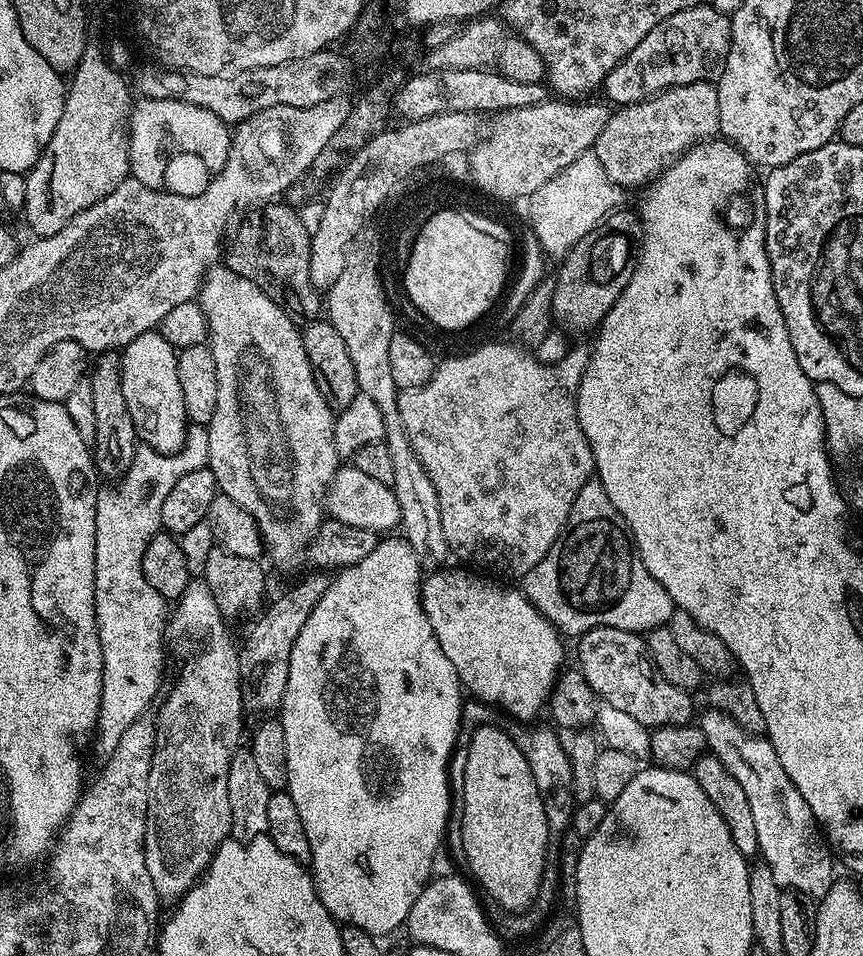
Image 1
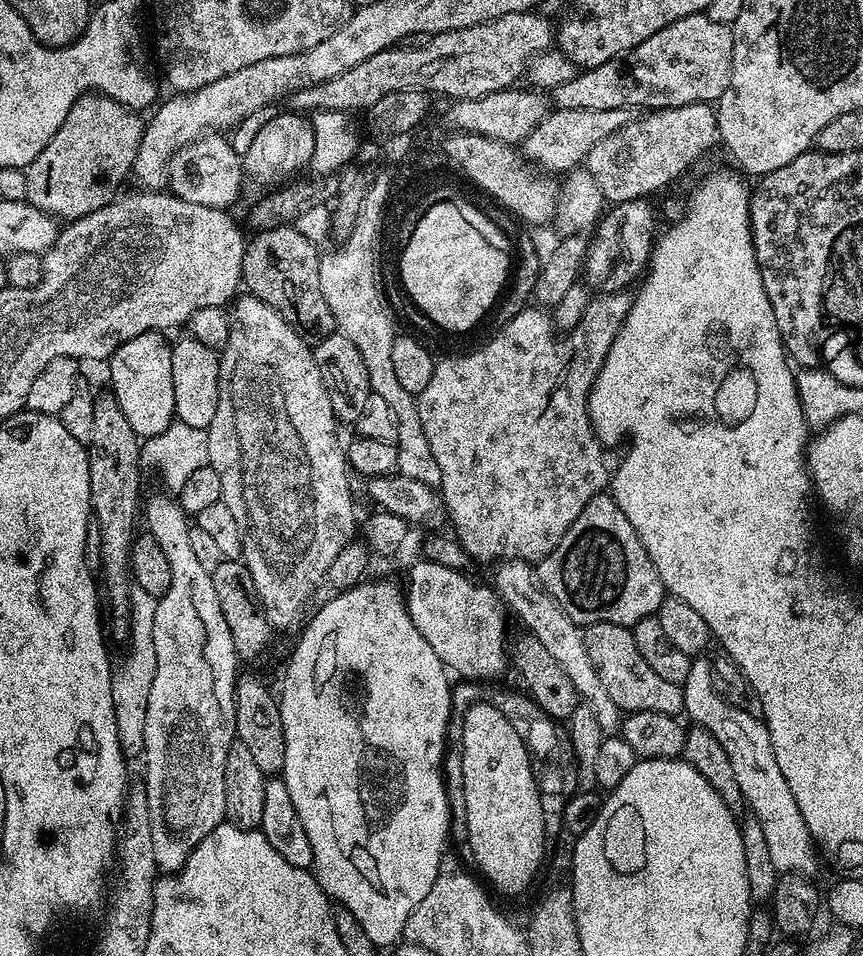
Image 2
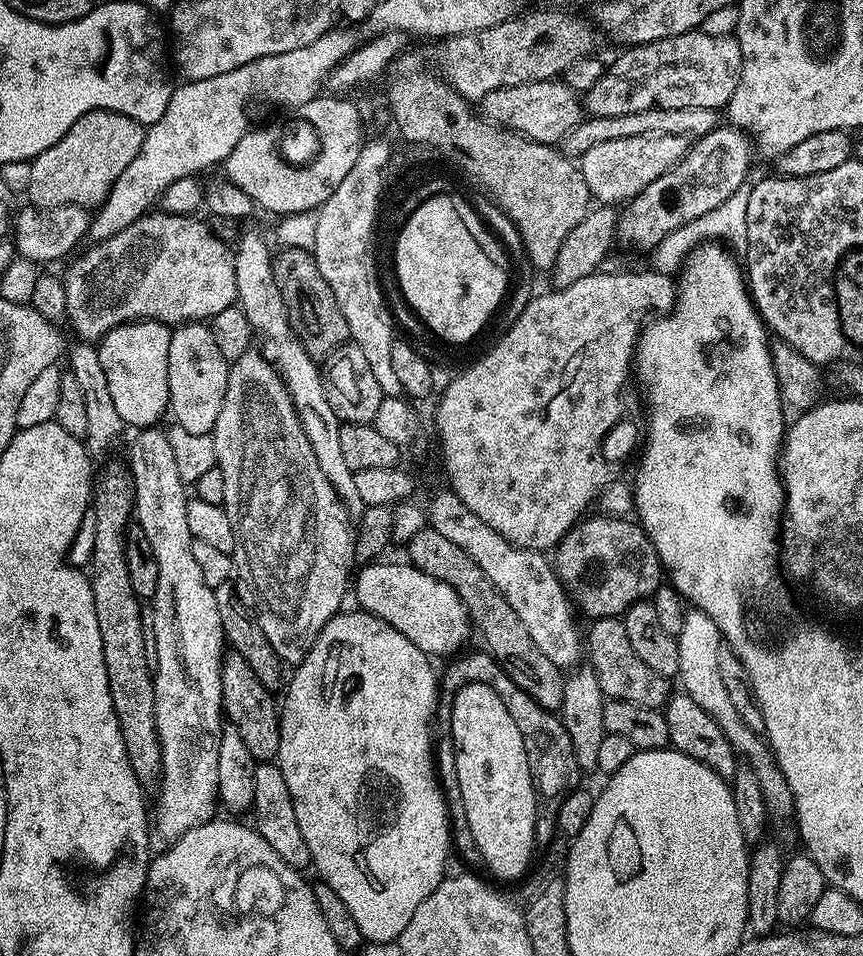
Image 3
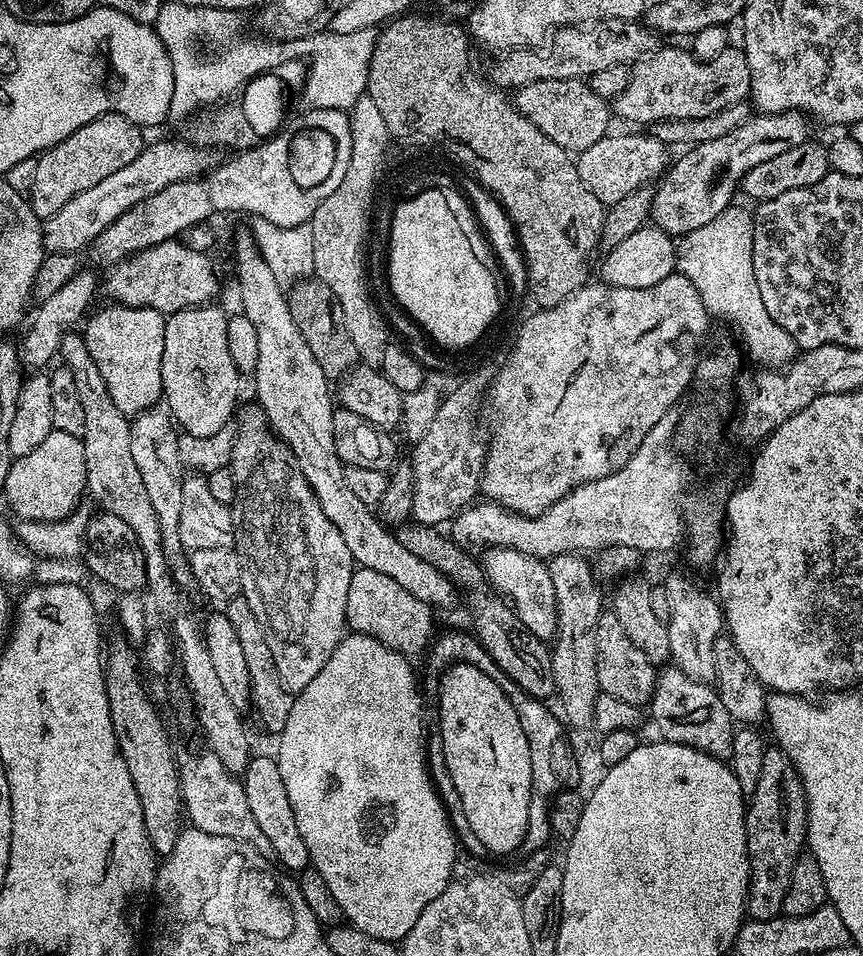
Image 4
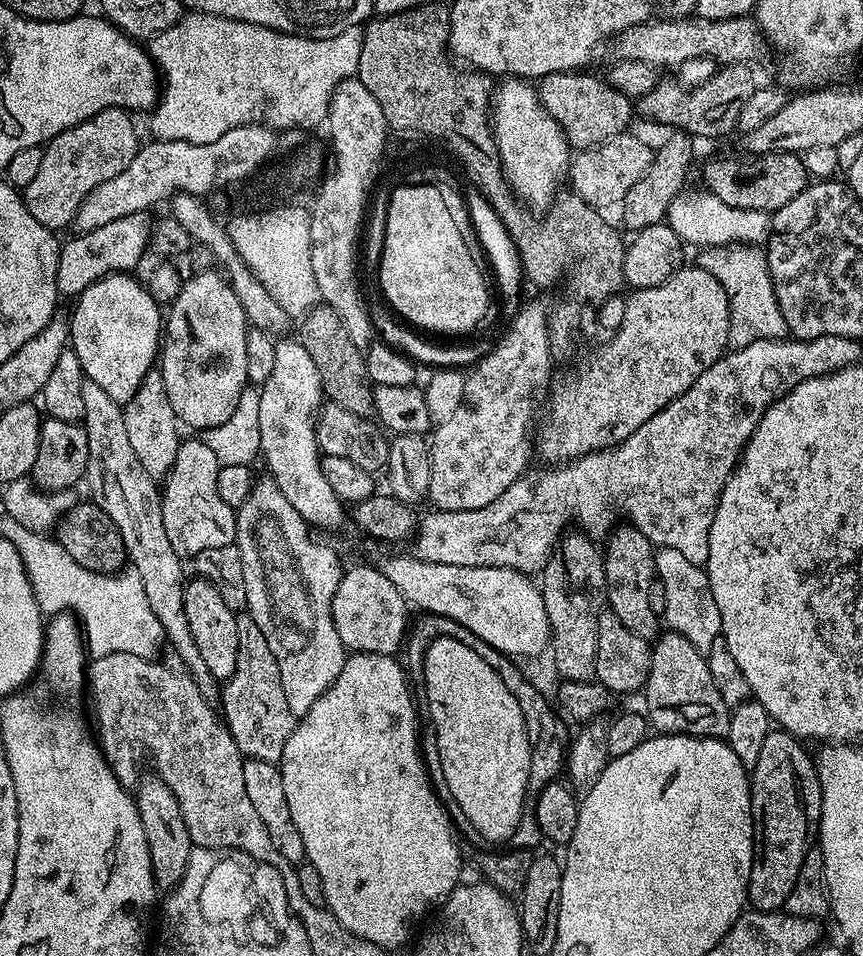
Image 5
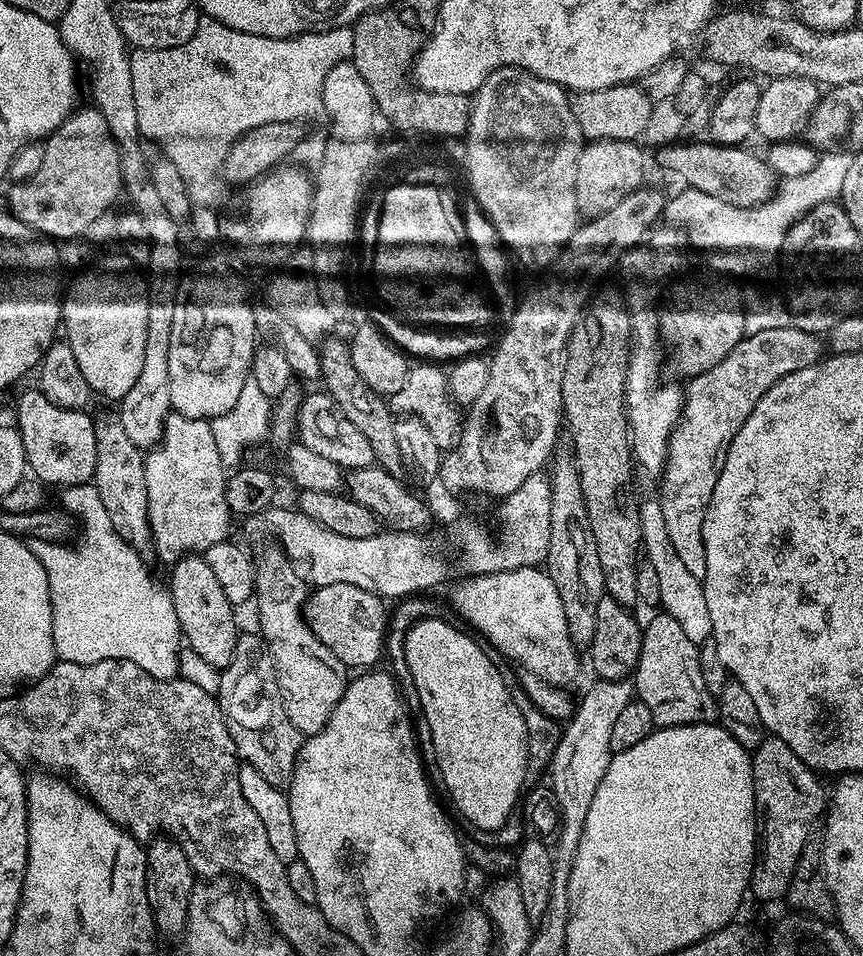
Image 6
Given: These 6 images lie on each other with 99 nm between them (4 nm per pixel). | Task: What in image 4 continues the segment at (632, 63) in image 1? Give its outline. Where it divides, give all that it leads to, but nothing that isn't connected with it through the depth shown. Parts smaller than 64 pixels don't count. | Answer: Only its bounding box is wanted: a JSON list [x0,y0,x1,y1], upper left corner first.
[614,46,752,126]

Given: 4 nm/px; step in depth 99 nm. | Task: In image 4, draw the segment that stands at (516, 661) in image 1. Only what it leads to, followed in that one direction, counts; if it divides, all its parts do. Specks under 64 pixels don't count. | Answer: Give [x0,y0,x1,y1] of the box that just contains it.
[346,567,434,658]

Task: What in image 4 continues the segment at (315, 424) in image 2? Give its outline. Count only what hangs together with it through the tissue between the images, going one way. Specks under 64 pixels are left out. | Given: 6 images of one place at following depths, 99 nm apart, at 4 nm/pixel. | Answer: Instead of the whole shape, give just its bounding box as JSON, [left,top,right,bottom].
[230,402,354,694]

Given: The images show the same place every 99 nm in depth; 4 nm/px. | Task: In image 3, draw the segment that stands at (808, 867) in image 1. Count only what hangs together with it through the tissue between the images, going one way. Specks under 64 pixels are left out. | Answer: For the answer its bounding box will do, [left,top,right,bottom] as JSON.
[675,607,794,817]

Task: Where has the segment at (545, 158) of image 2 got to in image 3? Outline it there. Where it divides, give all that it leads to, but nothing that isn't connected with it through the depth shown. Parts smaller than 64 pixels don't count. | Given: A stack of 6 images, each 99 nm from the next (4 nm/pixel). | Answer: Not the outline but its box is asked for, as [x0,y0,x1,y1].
[562,107,720,158]

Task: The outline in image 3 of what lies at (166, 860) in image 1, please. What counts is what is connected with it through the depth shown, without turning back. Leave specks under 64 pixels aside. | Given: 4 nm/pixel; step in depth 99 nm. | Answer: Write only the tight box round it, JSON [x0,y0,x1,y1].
[127,426,226,842]

